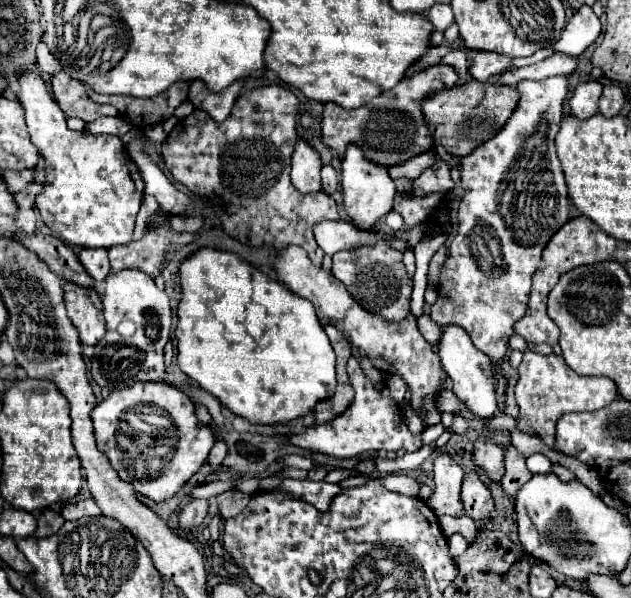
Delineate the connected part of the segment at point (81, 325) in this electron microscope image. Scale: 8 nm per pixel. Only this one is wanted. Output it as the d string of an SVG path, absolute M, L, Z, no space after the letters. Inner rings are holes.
M64 282L64 302L70 322L78 330L82 346L94 346L102 340L104 328L103 307L94 288L82 288L72 282Z

